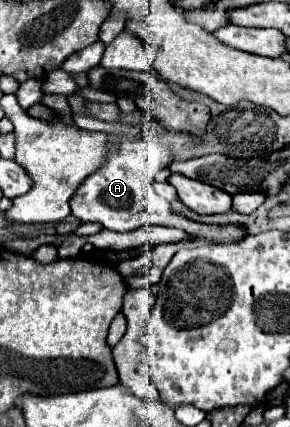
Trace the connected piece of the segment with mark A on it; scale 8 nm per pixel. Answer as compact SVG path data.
M157 127L157 135L147 135L141 141L125 141L121 143L119 151L109 157L109 161L89 175L77 193L71 199L71 211L77 219L83 223L93 221L101 223L103 227L111 231L133 231L143 225L163 225L163 227L175 227L181 229L197 239L209 241L209 243L235 243L235 239L245 239L247 229L245 225L229 223L229 225L207 225L207 223L197 223L181 213L175 213L167 199L159 197L153 189L155 183L155 173L161 171L171 163L171 153L167 145L163 143L161 129Z

